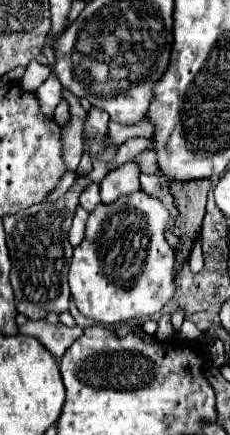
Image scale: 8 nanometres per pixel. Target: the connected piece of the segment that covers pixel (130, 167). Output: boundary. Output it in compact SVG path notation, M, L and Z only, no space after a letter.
M135 161L125 163L123 167L117 167L101 181L101 201L111 203L121 195L131 195L139 189L139 175L141 169Z

